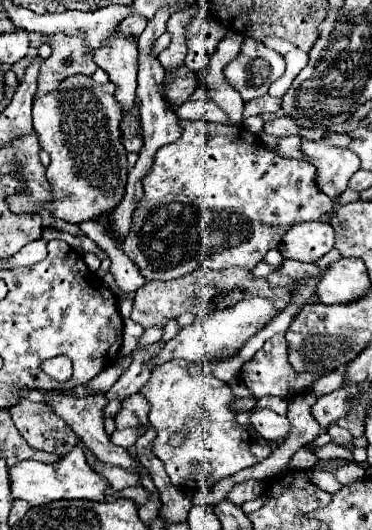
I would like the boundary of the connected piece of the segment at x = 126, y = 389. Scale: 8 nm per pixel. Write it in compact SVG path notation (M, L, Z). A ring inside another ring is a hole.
M153 343L149 345L145 351L133 351L133 363L131 367L119 377L119 381L105 393L109 405L105 407L105 417L115 417L119 411L121 411L121 403L139 393L139 389L149 381L151 377L151 371L149 367L145 365L149 357L153 357L155 353L159 353L163 349L163 343Z

